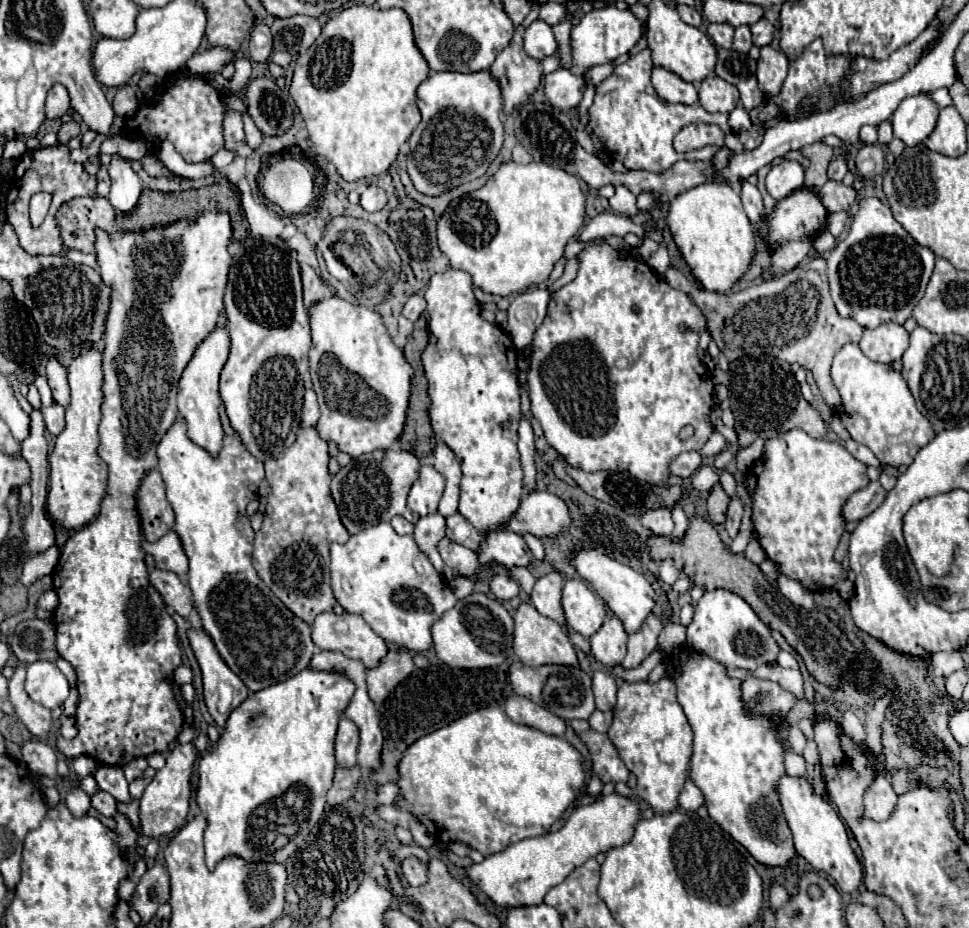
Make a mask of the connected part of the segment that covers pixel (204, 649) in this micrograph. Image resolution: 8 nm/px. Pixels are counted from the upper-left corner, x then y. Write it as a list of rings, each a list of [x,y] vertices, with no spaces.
[[[190,630],[188,632],[190,636],[190,644],[192,644],[192,650],[196,654],[196,660],[200,664],[200,670],[202,670],[202,680],[204,680],[204,700],[206,700],[206,706],[208,706],[208,712],[210,716],[214,718],[214,722],[218,724],[220,730],[224,730],[224,724],[228,720],[228,712],[232,712],[232,708],[238,708],[246,696],[248,696],[248,688],[244,686],[244,682],[222,662],[222,658],[218,656],[210,636],[204,632],[204,630]]]

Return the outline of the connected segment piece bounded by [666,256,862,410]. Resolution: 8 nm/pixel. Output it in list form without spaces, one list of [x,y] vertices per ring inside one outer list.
[[[810,258],[806,264],[796,266],[780,280],[758,282],[728,296],[696,288],[692,280],[688,280],[672,266],[666,272],[666,282],[672,288],[684,292],[702,310],[706,318],[706,328],[718,344],[720,352],[728,358],[728,362],[744,354],[770,354],[780,360],[786,360],[788,364],[798,362],[814,374],[824,402],[832,410],[840,408],[840,392],[836,392],[836,386],[832,384],[830,376],[832,356],[836,356],[836,352],[844,348],[844,344],[858,342],[862,336],[862,326],[850,318],[838,316],[828,290],[824,258]]]

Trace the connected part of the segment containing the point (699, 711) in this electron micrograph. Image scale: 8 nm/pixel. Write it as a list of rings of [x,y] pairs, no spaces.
[[[690,652],[684,668],[672,670],[672,680],[678,688],[678,702],[684,708],[684,714],[694,730],[694,752],[692,752],[692,770],[690,778],[704,794],[704,806],[708,808],[710,818],[720,824],[734,840],[738,840],[752,856],[764,866],[786,866],[794,856],[794,842],[790,828],[784,820],[782,806],[774,792],[776,780],[784,774],[784,754],[782,744],[776,738],[778,724],[762,716],[752,716],[742,708],[740,702],[740,680],[730,680],[724,676],[724,666],[712,658]]]

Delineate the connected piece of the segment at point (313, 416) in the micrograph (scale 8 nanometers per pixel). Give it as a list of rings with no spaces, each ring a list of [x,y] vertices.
[[[306,390],[302,426],[314,426],[318,422],[318,416],[320,416],[320,410],[318,410],[318,402],[316,402],[316,394],[314,394],[314,390]]]

